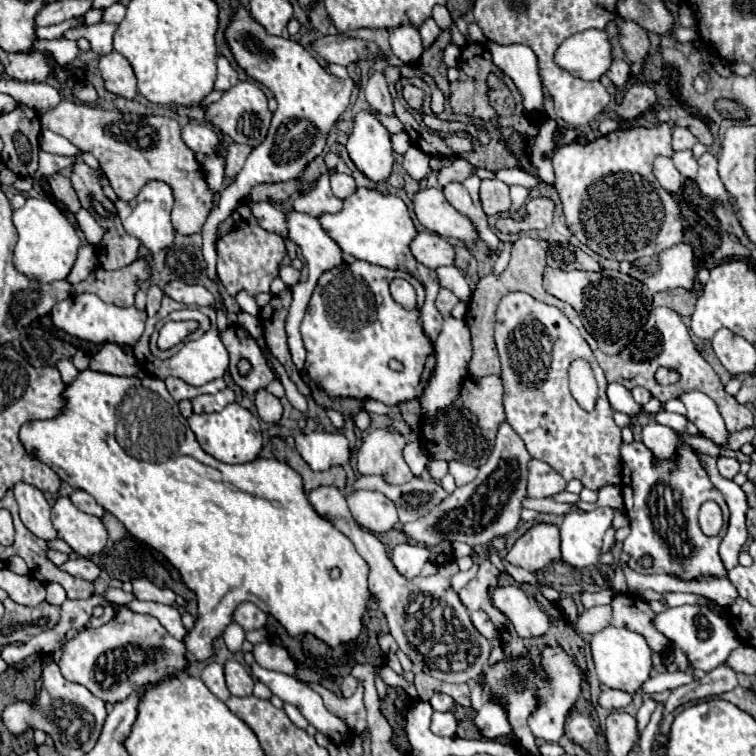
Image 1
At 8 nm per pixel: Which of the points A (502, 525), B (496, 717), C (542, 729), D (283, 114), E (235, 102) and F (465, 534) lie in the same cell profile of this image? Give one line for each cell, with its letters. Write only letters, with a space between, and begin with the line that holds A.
A F
B
C
D
E

